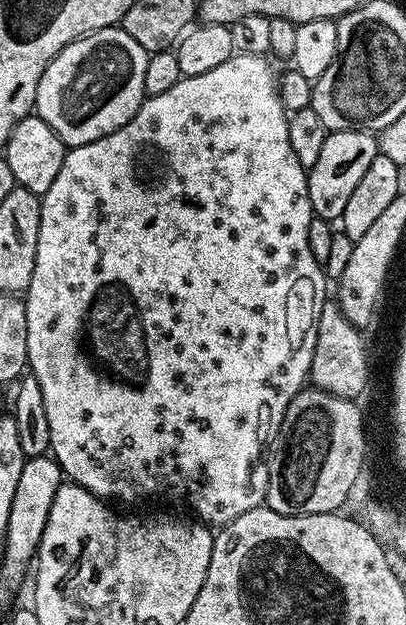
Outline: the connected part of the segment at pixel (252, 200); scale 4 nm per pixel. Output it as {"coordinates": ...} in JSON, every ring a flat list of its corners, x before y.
{"coordinates":[[235,53,230,59,223,61,223,65,215,65,215,69,210,69,208,73,184,76,178,83,171,85,171,89,167,89,167,93,148,96,135,113,135,117,131,117,131,121,127,121,127,125,115,129,110,135,99,137,82,147,66,150,63,169,59,169,59,177,55,177,55,181,51,181,51,189,47,189,47,193,41,196,39,245,35,253,35,269,29,290,24,296,27,309,27,353,29,354,27,367,38,379,39,388,43,393,43,404,50,429,49,451,52,458,56,459,57,464,61,466,62,476,68,482,77,483,83,489,87,489,98,499,112,501,114,504,137,503,140,499,153,499,156,495,166,495,169,499,178,499,179,502,186,503,197,514,194,516,200,522,212,525,217,529,224,527,226,523,235,521,235,517,243,517,243,513,265,503,267,481,269,480,265,438,269,434,272,436,274,433,280,432,281,422,287,413,287,405,291,405,291,401,303,390,310,378,309,370,312,355,316,349,319,317,327,300,327,294,325,294,327,280,323,264,315,259,314,254,311,253,311,247,308,245,308,226,311,225,315,216,309,196,307,168,299,165,299,157,295,157,295,149,291,149,291,137,287,137,289,115,281,102,278,76,276,74,273,76,273,67,267,60,269,59,265,55]]}

